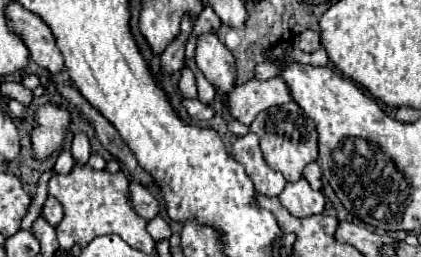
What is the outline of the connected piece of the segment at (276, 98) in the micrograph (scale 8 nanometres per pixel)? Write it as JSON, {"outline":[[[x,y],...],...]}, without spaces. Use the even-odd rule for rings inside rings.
{"outline":[[[273,77],[269,81],[251,79],[229,93],[227,107],[231,117],[241,121],[243,125],[251,125],[251,121],[261,111],[267,111],[273,105],[283,105],[289,101],[291,101],[289,89],[279,77]]]}

